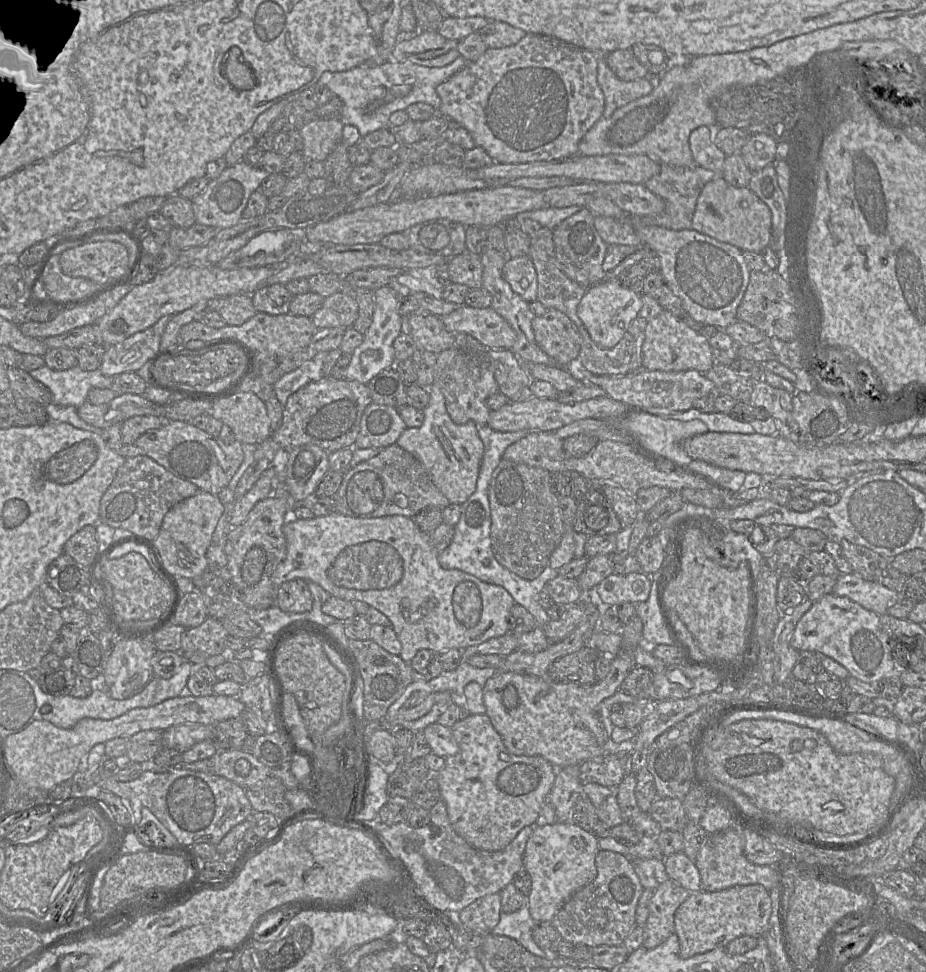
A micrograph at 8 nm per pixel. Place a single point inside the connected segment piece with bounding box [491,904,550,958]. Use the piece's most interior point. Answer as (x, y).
(518, 925)

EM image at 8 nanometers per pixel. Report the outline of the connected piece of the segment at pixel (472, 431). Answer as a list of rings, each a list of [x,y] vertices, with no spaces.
[[[432,384],[429,388],[429,402],[423,409],[424,422],[420,427],[405,428],[396,441],[404,450],[415,456],[429,473],[433,483],[442,494],[453,504],[464,503],[476,490],[480,465],[484,454],[484,445],[478,435],[478,426],[473,421],[465,424],[456,424],[450,418],[444,396],[438,385]]]

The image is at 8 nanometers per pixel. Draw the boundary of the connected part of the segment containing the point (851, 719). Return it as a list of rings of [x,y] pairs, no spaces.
[[[847,713],[842,719],[872,736],[880,737],[890,743],[899,743],[899,722],[893,716],[880,717],[874,714]]]

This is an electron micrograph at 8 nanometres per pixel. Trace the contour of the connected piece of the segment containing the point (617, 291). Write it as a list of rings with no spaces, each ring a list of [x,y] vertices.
[[[605,279],[590,286],[582,298],[577,314],[591,339],[602,348],[613,348],[624,336],[642,308],[641,294],[622,286],[618,279]]]

